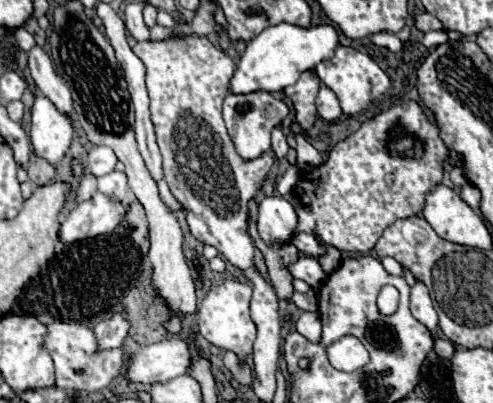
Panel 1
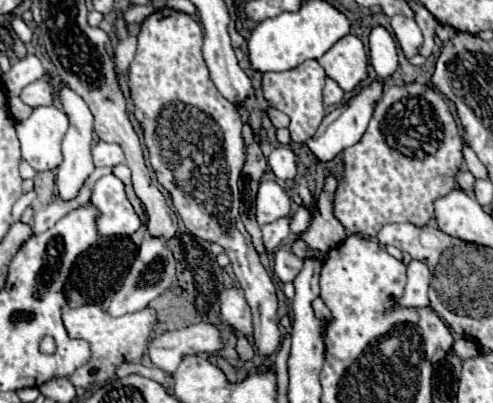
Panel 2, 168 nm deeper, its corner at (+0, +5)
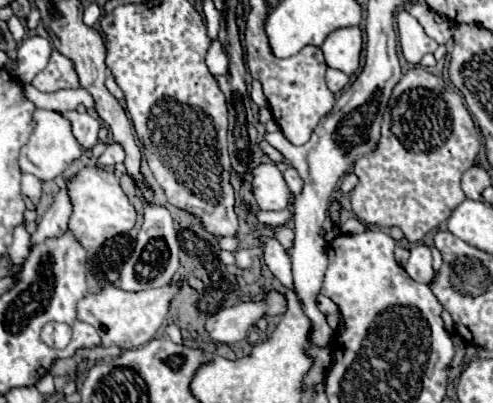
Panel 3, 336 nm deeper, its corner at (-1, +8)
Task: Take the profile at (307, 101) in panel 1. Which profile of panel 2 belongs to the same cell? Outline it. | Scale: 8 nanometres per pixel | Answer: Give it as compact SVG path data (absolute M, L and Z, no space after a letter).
M314 59L304 61L300 67L294 67L292 71L278 71L278 73L266 71L262 75L262 93L266 101L290 117L288 131L290 131L292 143L308 141L316 133L318 125L322 123L324 119L324 101L322 101L324 79L326 79L324 69Z

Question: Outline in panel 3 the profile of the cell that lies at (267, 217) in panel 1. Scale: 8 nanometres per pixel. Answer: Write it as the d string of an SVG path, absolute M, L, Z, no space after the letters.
M261 164L253 170L253 194L261 210L285 210L289 206L289 188L273 164Z

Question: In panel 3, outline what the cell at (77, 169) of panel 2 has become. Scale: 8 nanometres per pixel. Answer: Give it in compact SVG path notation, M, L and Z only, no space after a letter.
M61 188L51 208L43 214L43 218L39 218L39 226L37 226L37 232L31 236L31 244L39 244L45 238L61 236L61 232L67 230L71 212L73 212L73 202L69 198L69 192L67 188Z

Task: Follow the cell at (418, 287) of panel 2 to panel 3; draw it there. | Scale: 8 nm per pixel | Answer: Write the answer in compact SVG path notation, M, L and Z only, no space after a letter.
M417 246L417 248L411 248L411 256L405 264L405 270L407 274L415 280L415 282L421 282L421 284L429 284L431 278L433 278L433 268L431 268L431 252L427 246Z

